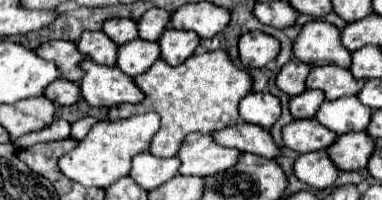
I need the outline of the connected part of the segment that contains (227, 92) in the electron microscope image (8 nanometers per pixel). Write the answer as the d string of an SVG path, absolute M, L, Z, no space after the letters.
M224 50L204 52L200 56L190 56L180 66L168 66L164 60L156 60L144 74L134 78L134 84L144 92L140 104L122 104L108 108L106 120L122 120L136 114L158 112L162 118L160 130L154 134L148 152L152 156L170 158L176 156L180 142L190 132L210 134L222 130L240 120L238 102L252 90L252 78L246 70L236 68Z

